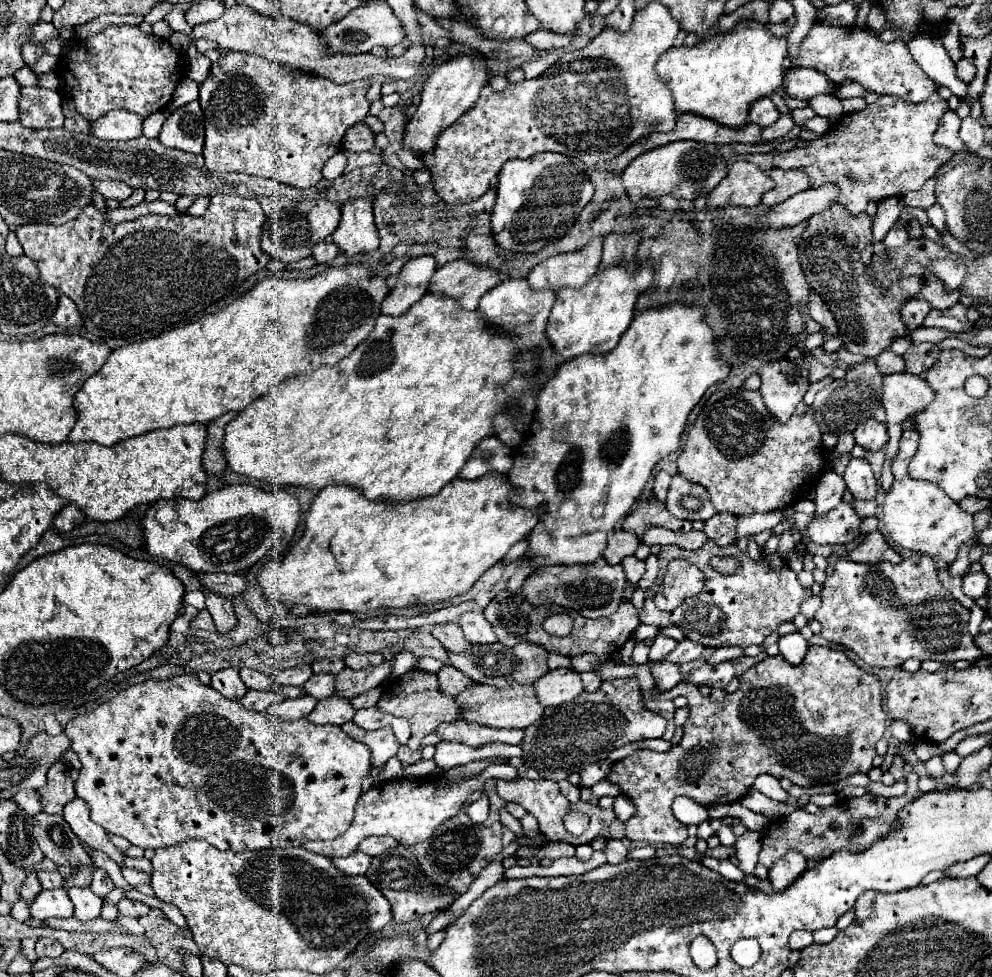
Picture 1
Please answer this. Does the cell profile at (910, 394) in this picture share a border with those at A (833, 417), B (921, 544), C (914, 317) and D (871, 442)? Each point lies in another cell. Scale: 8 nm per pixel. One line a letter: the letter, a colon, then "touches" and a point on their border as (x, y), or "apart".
A: touches (882, 390)
B: touches (891, 462)
C: apart
D: touches (887, 435)

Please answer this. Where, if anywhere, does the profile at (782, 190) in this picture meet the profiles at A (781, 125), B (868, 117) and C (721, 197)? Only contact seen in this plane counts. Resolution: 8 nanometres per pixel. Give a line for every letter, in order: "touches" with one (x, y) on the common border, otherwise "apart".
A: apart
B: touches (794, 169)
C: touches (770, 189)

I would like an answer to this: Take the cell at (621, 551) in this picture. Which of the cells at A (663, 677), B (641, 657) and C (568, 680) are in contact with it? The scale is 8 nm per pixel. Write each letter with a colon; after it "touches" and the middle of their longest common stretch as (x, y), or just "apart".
A: apart
B: apart
C: apart

